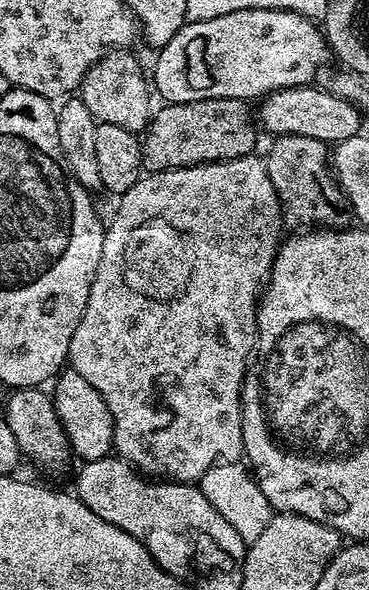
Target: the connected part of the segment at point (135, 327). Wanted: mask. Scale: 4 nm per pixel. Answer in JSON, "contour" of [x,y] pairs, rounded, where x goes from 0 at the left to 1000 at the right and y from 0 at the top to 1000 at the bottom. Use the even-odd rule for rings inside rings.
{"contour":[[[678,264],[672,268],[640,268],[637,271],[615,271],[612,275],[553,275],[537,281],[499,281],[496,285],[469,285],[466,288],[428,288],[423,292],[396,293],[366,312],[355,312],[355,319],[344,319],[339,329],[325,331],[317,358],[306,363],[306,371],[293,371],[285,405],[279,407],[279,434],[268,441],[268,454],[257,475],[247,481],[247,502],[236,508],[236,522],[220,537],[214,556],[203,556],[203,569],[192,569],[192,590],[187,592],[184,619],[203,631],[214,631],[214,637],[225,637],[225,644],[236,644],[236,651],[247,651],[247,658],[257,658],[279,671],[279,678],[290,678],[290,692],[301,692],[306,700],[306,753],[314,768],[336,776],[352,790],[369,793],[385,805],[412,807],[425,814],[458,812],[472,817],[507,817],[515,820],[542,819],[545,810],[572,793],[583,793],[593,786],[626,786],[629,783],[653,783],[664,761],[659,759],[659,705],[653,703],[653,653],[664,649],[664,629],[680,612],[680,602],[696,592],[696,514],[721,485],[713,475],[729,475],[724,454],[740,454],[740,442],[751,439],[751,425],[762,422],[767,408],[767,395],[762,397],[762,376],[767,378],[767,344],[753,332],[740,312],[726,285],[718,283],[715,273],[705,266]],[[648,424],[648,441],[669,444],[659,447],[659,461],[642,461],[642,437],[631,434]],[[686,427],[702,427],[696,434],[707,434],[702,441],[702,454],[680,451],[680,434]],[[604,478],[626,478],[621,485],[642,485],[637,495],[631,488],[604,492]]]}

